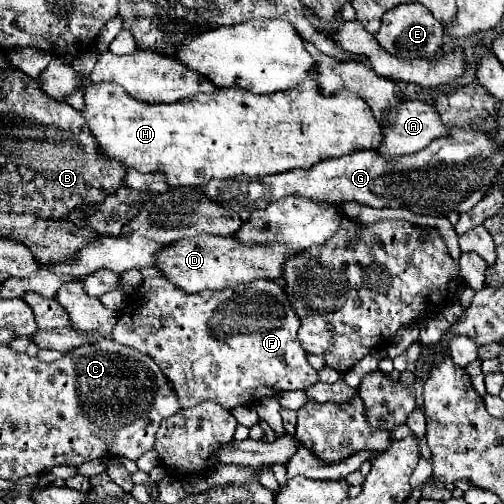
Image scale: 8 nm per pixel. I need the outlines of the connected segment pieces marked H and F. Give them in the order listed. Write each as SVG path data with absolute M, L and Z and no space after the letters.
M304 82L296 88L284 90L284 92L276 92L270 96L262 96L262 94L254 94L250 90L240 90L240 88L216 88L210 96L208 102L200 102L200 100L180 100L180 102L172 102L172 104L146 104L146 102L136 102L134 98L128 98L128 94L124 94L124 90L120 90L118 84L88 84L84 88L84 116L86 122L92 130L92 134L96 136L100 148L110 156L110 158L118 158L122 160L126 166L134 166L140 172L164 172L168 176L168 184L170 186L200 186L202 182L210 180L210 178L218 178L218 180L226 180L226 178L234 178L234 176L248 176L248 178L262 178L268 174L280 174L280 172L288 172L294 168L312 168L316 162L326 160L326 158L334 158L334 156L344 156L344 154L352 154L356 150L364 150L364 148L376 148L380 146L380 142L384 140L382 134L382 126L376 122L372 110L368 108L368 104L362 98L356 98L356 94L348 94L348 90L344 94L332 94L332 96L324 96L318 92L316 82Z
M156 276L144 278L136 292L126 296L124 310L120 312L112 338L118 344L150 354L174 386L182 408L192 408L202 400L214 400L226 410L232 410L236 406L252 406L266 396L278 396L286 390L298 388L304 390L320 382L318 370L310 366L306 358L308 354L300 346L298 328L300 316L290 304L284 288L280 288L274 280L254 280L224 290L188 294L174 286L168 278Z

